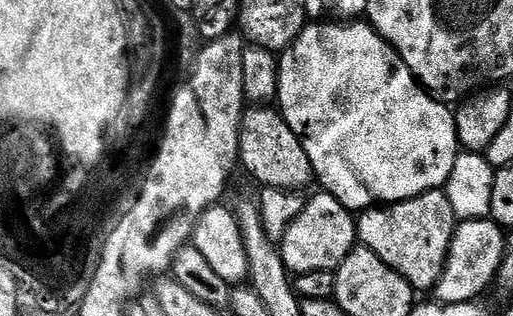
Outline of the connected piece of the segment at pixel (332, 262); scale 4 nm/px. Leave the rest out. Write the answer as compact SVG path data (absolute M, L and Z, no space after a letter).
M317 193L306 200L303 211L297 216L295 223L287 227L279 242L281 258L290 274L336 271L358 244L357 217L349 214L350 206L342 201L329 193Z

